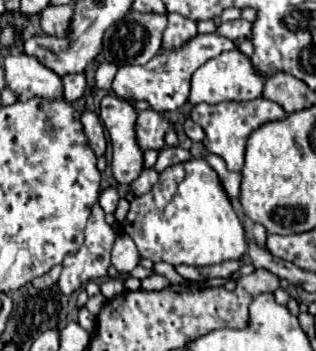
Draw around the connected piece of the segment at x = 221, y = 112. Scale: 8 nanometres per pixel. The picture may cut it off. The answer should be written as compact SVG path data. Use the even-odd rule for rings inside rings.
M257 98L257 100L249 100L249 102L221 102L221 104L197 104L191 110L191 120L199 122L201 128L205 130L205 148L217 156L221 156L227 164L229 170L239 172L243 168L243 158L245 158L245 142L249 138L249 134L259 128L265 122L273 122L273 120L281 120L285 118L285 110L267 100L267 98Z

